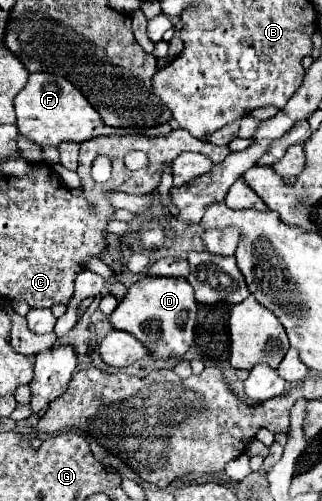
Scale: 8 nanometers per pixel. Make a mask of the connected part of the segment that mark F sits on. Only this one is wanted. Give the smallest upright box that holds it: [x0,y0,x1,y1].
[16,73,140,145]

